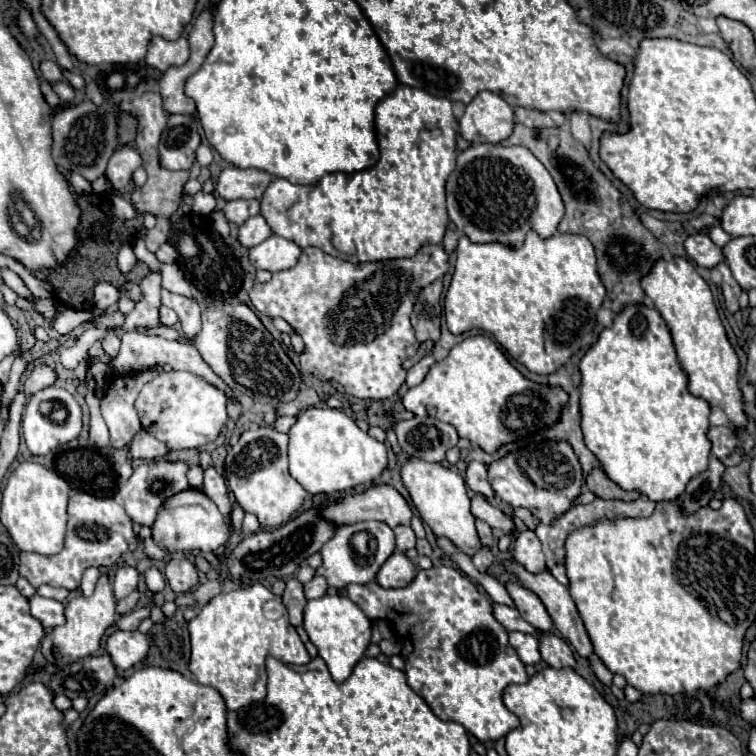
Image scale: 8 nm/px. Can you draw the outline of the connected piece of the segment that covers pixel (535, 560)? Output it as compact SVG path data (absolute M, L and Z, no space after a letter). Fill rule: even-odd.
M522 531L516 537L516 543L512 547L514 559L524 565L526 571L530 573L542 573L546 571L546 561L544 561L544 553L542 553L542 545L540 539L534 535L534 531Z

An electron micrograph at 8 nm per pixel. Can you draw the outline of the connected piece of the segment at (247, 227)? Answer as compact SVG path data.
M256 215L256 217L250 217L246 223L240 225L238 229L238 241L240 245L244 247L254 247L258 243L262 243L264 239L268 239L272 235L272 229L268 227L268 223L264 221L262 215Z

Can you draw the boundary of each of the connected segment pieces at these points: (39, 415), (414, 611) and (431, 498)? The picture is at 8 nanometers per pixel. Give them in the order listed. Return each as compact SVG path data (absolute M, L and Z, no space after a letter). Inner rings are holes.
M46 387L46 389L40 389L38 393L30 395L26 405L24 405L24 413L22 413L22 435L26 439L26 447L30 449L30 453L34 455L46 455L50 451L54 451L56 447L60 445L66 445L68 441L76 439L80 435L80 429L82 429L82 411L80 411L80 405L76 403L74 395L70 395L66 389L58 389L58 387ZM54 401L60 401L66 411L68 411L68 417L64 419L64 423L56 423L56 421L50 421L44 413L44 407L46 405L52 405Z
M432 567L432 569L418 569L416 571L416 577L412 579L410 585L406 587L400 587L400 589L384 589L380 587L376 581L370 581L368 585L346 585L346 595L350 601L354 601L370 619L384 619L388 623L392 623L394 631L396 631L396 639L402 643L402 655L404 655L404 661L406 661L406 679L408 679L408 685L428 703L428 707L434 711L436 717L444 719L444 721L456 721L460 725L464 725L464 729L468 733L472 733L480 743L488 743L488 741L496 741L500 737L504 737L504 703L502 703L502 691L506 685L510 683L526 683L528 681L528 675L524 671L524 663L518 659L516 651L512 649L512 645L508 645L508 631L494 619L492 615L492 601L486 597L486 591L478 585L474 585L464 573L460 573L458 569L454 567Z
M410 457L402 467L400 467L402 483L408 489L414 507L420 513L420 519L432 527L436 535L448 537L454 545L458 545L466 555L474 555L482 545L474 527L476 517L470 511L470 497L466 491L464 479L454 473L452 469L444 467L442 463L428 463L420 461L416 457Z

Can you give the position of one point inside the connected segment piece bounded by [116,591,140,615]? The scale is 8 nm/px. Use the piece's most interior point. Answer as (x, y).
(126, 605)

